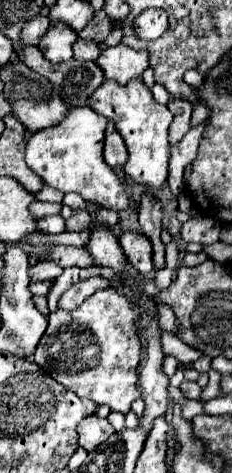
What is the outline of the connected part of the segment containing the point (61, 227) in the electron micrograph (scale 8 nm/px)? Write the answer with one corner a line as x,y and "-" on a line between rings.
47,216
37,220
37,226
41,228
43,234
61,234
65,232
65,220
63,216

